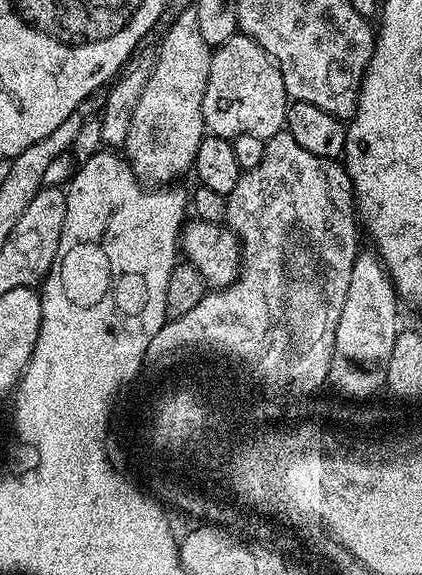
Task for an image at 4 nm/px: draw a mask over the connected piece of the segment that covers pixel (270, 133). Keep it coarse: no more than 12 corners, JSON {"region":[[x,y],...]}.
{"region":[[255,40],[213,49],[207,133],[283,131],[282,72]]}

